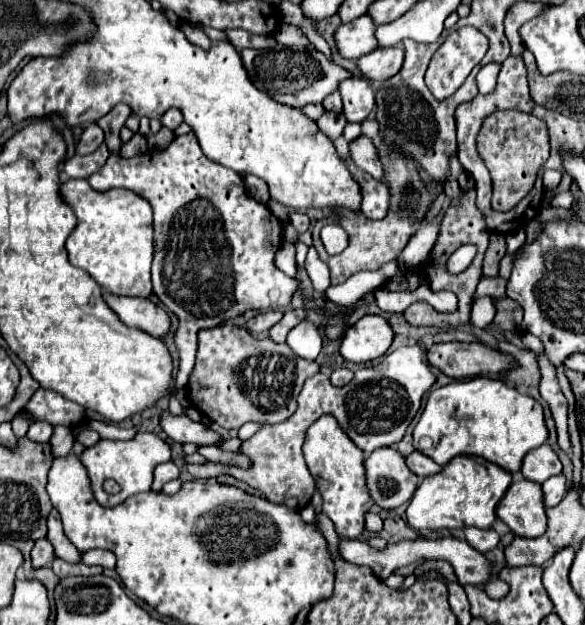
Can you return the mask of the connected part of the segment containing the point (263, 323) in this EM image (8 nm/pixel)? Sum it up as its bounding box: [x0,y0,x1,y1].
[248,311,282,333]

